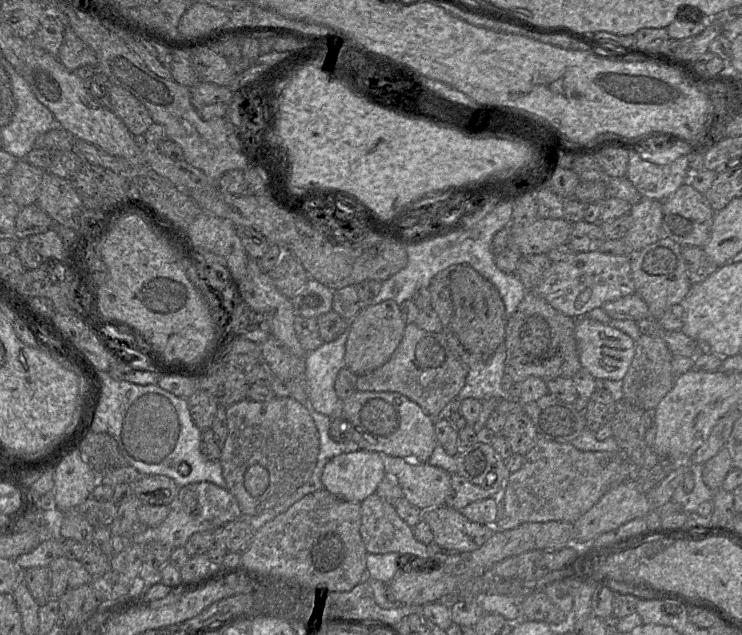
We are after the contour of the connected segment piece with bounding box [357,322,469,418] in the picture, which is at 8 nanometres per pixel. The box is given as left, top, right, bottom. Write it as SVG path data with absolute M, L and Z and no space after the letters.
M415 322L406 324L403 338L390 357L381 367L364 375L358 375L357 390L375 392L398 392L416 402L432 418L452 400L464 387L469 367L451 351L442 332L429 332L421 329Z

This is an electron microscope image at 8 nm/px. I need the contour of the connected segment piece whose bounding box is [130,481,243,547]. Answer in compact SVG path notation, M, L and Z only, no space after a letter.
M208 481L195 482L179 487L177 495L169 504L169 514L163 522L157 526L141 527L130 536L132 543L136 544L161 541L172 547L180 547L196 532L213 532L240 518L243 516L239 504L227 488L221 488Z

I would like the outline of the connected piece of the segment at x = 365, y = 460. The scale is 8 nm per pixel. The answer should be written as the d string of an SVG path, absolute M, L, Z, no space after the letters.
M350 448L326 463L321 481L323 488L335 497L361 503L376 492L385 476L380 453Z

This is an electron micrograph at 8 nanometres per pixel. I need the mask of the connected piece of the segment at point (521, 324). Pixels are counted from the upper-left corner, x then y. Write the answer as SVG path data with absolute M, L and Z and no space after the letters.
M528 290L516 311L506 321L505 374L519 383L530 376L539 377L545 382L557 377L572 378L581 369L575 339L575 320Z

